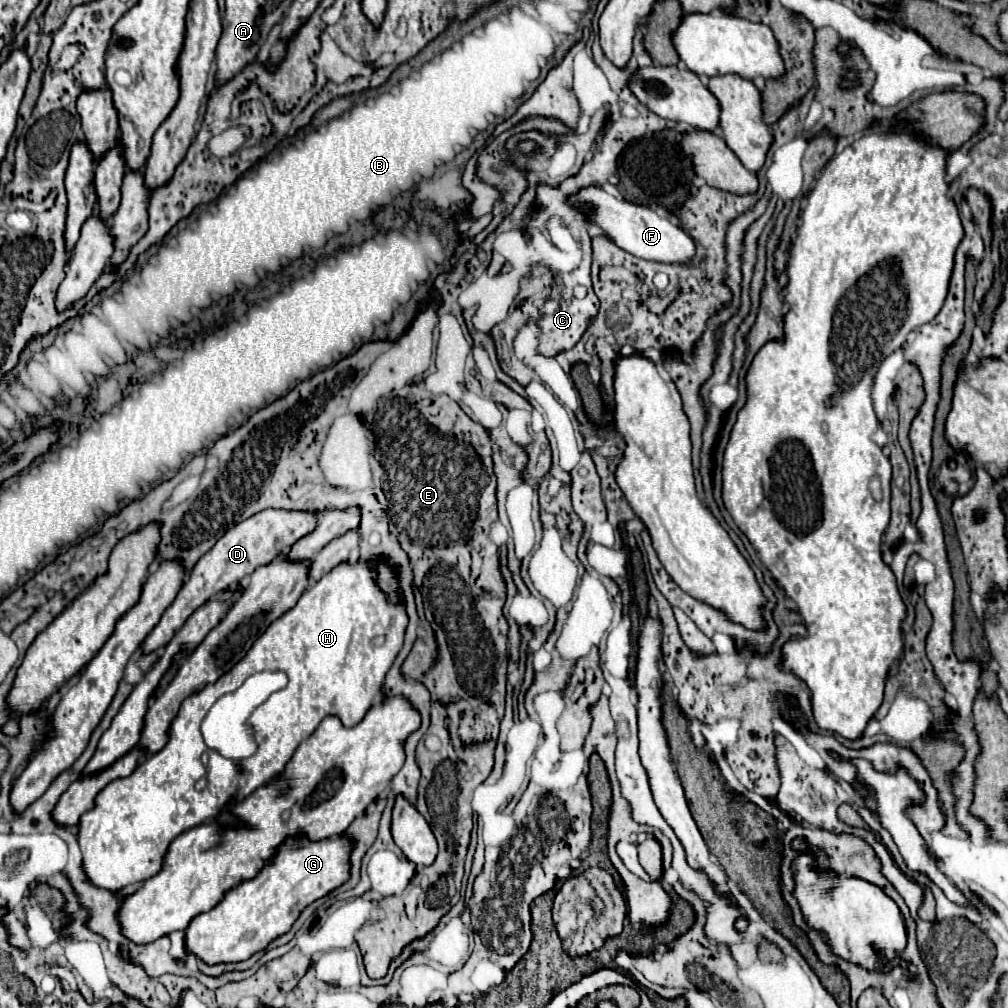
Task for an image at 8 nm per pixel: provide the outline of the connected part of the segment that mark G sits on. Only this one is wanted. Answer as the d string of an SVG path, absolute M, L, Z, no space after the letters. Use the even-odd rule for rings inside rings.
M340 836L320 842L288 838L276 852L274 862L264 866L256 878L234 886L224 894L224 900L218 906L192 918L184 932L188 950L208 964L218 964L240 962L266 948L268 942L290 930L302 908L348 880L350 848L350 842Z

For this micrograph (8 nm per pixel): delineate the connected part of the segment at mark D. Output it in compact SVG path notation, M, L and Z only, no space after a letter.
M262 510L260 514L254 514L252 518L236 524L230 528L212 550L208 550L192 568L188 574L188 580L180 588L178 596L174 598L172 606L162 614L158 626L148 634L144 644L140 646L142 652L154 652L158 648L164 648L174 634L186 624L186 620L196 612L198 606L202 606L208 598L216 596L220 590L234 586L244 576L250 576L254 570L270 564L274 558L278 558L282 552L292 546L292 542L308 536L314 530L316 514L310 512L288 512L288 510Z

